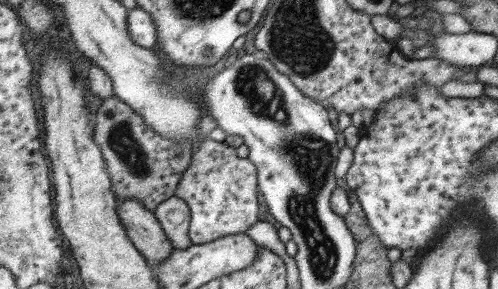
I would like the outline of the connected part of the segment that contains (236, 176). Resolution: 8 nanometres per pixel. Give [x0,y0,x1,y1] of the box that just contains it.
[175,138,259,245]

